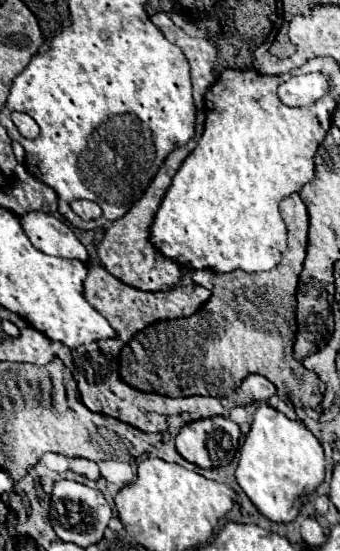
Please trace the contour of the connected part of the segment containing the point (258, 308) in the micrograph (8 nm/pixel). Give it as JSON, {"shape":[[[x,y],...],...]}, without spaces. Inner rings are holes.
{"shape":[[[286,197],[280,203],[280,213],[288,229],[288,249],[282,253],[281,261],[272,271],[234,271],[220,275],[210,269],[192,269],[188,271],[188,277],[212,291],[212,297],[200,307],[200,311],[190,317],[179,318],[178,321],[158,321],[136,333],[138,340],[132,339],[129,342],[136,341],[136,347],[142,347],[144,351],[146,349],[148,361],[160,377],[160,385],[164,389],[162,396],[232,397],[248,375],[258,373],[268,377],[278,389],[286,387],[286,393],[294,407],[316,409],[322,403],[324,385],[320,377],[316,373],[310,373],[293,357],[296,325],[291,323],[296,323],[296,299],[280,299],[280,295],[287,292],[295,294],[298,286],[306,256],[308,211],[300,197]],[[286,355],[290,355],[288,365]]]}

